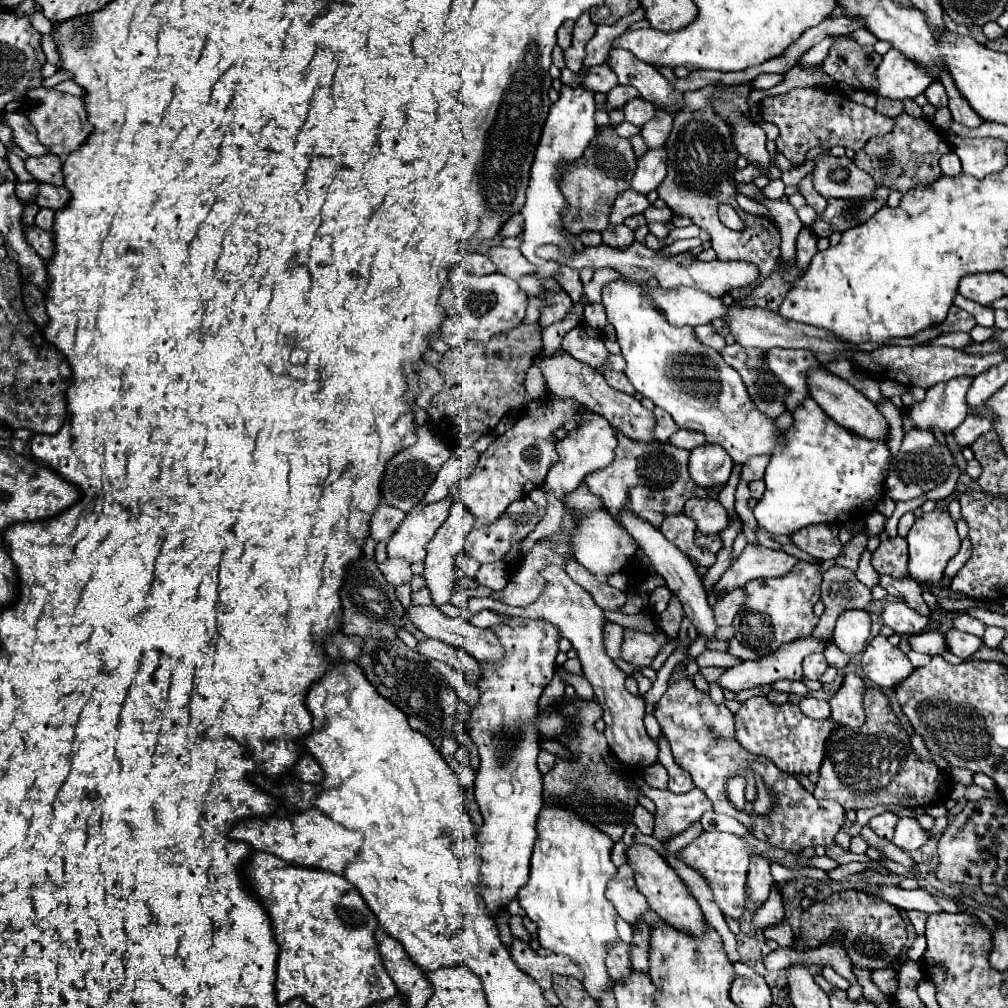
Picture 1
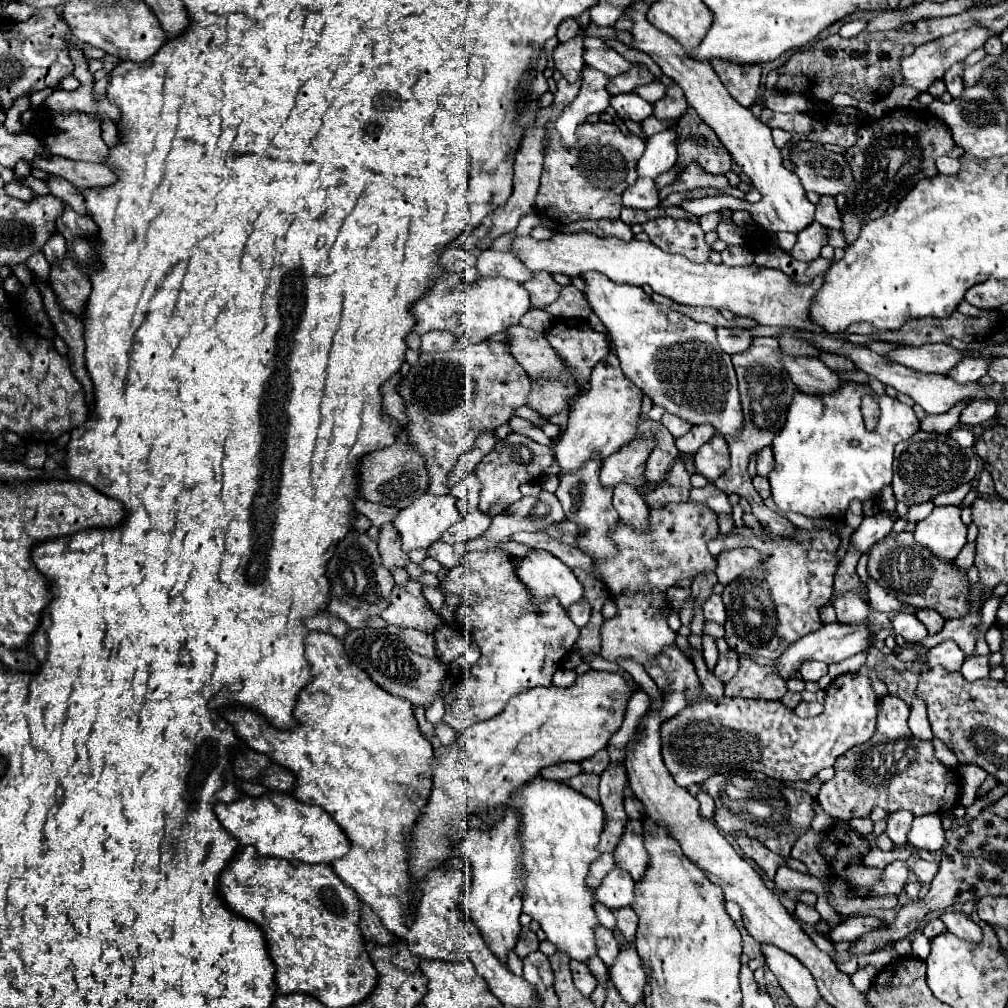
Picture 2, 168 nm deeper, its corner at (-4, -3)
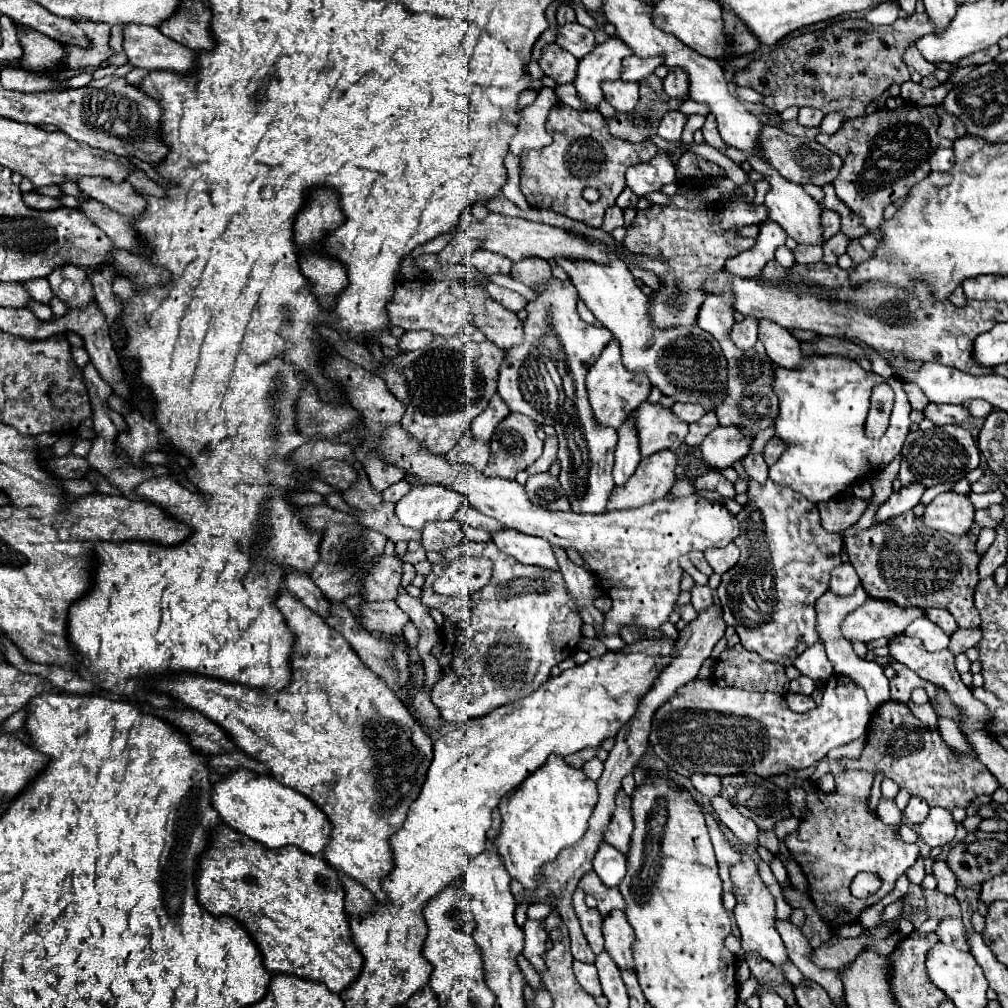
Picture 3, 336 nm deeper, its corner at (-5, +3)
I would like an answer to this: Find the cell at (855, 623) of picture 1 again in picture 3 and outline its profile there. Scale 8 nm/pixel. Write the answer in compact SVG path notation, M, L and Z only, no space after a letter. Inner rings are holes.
M843 564L839 568L833 570L831 574L831 582L829 582L829 590L837 596L849 596L853 594L853 590L859 586L859 578L857 572L853 570L851 564Z

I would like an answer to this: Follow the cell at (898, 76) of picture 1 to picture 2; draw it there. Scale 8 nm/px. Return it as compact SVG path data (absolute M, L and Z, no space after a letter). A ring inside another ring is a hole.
M972 26L970 30L958 30L958 32L952 32L948 36L942 36L938 40L930 40L922 46L916 48L916 52L908 58L902 58L902 74L904 74L904 84L906 86L912 86L912 88L918 88L920 92L926 92L928 86L936 80L936 78L942 78L944 72L956 64L956 62L962 62L968 54L972 54L974 50L982 48L988 40L988 36L994 36L994 32L990 30L984 30L980 26Z

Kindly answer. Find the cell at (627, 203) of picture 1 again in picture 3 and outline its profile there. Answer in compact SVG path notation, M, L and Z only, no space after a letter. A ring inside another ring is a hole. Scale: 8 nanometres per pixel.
M659 152L651 162L631 166L625 174L627 186L641 198L675 182L675 166L665 152Z

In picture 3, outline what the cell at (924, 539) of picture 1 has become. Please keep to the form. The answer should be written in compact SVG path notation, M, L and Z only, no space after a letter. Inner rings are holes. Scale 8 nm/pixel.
M949 490L939 494L925 508L925 514L921 520L925 520L925 526L931 526L933 530L961 536L973 524L973 514L975 514L975 508L969 502L969 498Z

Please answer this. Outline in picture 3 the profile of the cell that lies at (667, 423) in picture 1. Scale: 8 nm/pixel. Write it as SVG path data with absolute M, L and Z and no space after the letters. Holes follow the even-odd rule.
M675 404L671 410L679 420L683 420L687 424L697 422L705 414L705 410L701 406L695 406L695 404Z

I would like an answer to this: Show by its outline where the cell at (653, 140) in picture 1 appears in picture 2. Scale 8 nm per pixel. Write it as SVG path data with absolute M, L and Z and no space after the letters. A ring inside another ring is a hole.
M672 84L666 88L664 98L654 104L654 116L660 120L680 118L686 112L686 108L688 108L688 104L686 104L682 88L678 84Z

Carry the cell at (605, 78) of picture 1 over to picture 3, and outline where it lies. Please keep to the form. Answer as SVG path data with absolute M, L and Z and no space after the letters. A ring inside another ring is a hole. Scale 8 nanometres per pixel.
M627 56L623 60L621 80L625 80L625 82L639 82L641 78L653 74L653 70L657 66L661 66L661 64L663 64L663 58L659 58L659 56L657 58L647 58L647 60L637 58L637 56Z

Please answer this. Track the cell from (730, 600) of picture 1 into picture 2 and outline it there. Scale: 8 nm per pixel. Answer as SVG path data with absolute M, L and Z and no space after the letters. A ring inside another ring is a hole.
M710 594L710 598L704 602L702 610L704 610L706 620L714 620L718 624L726 622L726 608L724 608L722 598L718 594Z

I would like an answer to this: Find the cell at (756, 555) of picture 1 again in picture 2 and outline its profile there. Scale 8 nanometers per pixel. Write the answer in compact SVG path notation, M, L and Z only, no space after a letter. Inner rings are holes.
M736 548L716 556L716 576L720 584L730 584L744 570L760 566L760 554L754 548Z

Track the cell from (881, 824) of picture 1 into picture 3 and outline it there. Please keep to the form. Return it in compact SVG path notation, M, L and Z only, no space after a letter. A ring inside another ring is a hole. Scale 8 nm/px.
M911 798L909 804L907 804L907 808L903 810L903 822L905 822L907 826L915 828L919 822L925 820L927 812L929 812L929 806L927 806L925 800L921 800L921 798Z

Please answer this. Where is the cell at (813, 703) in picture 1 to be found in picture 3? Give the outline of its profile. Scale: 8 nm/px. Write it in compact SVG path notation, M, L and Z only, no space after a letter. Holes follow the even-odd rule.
M787 694L785 700L787 700L787 704L789 704L789 708L791 708L793 712L809 712L809 710L815 708L815 702L813 702L811 696L803 696L803 694Z

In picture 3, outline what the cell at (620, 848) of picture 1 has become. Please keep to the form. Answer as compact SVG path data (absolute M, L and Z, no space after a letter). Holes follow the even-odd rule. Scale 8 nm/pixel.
M577 888L573 892L573 908L575 908L575 914L581 922L581 928L583 928L583 934L591 946L591 950L595 954L601 954L603 952L603 918L597 910L593 908L587 908L585 904L585 892L581 888Z

